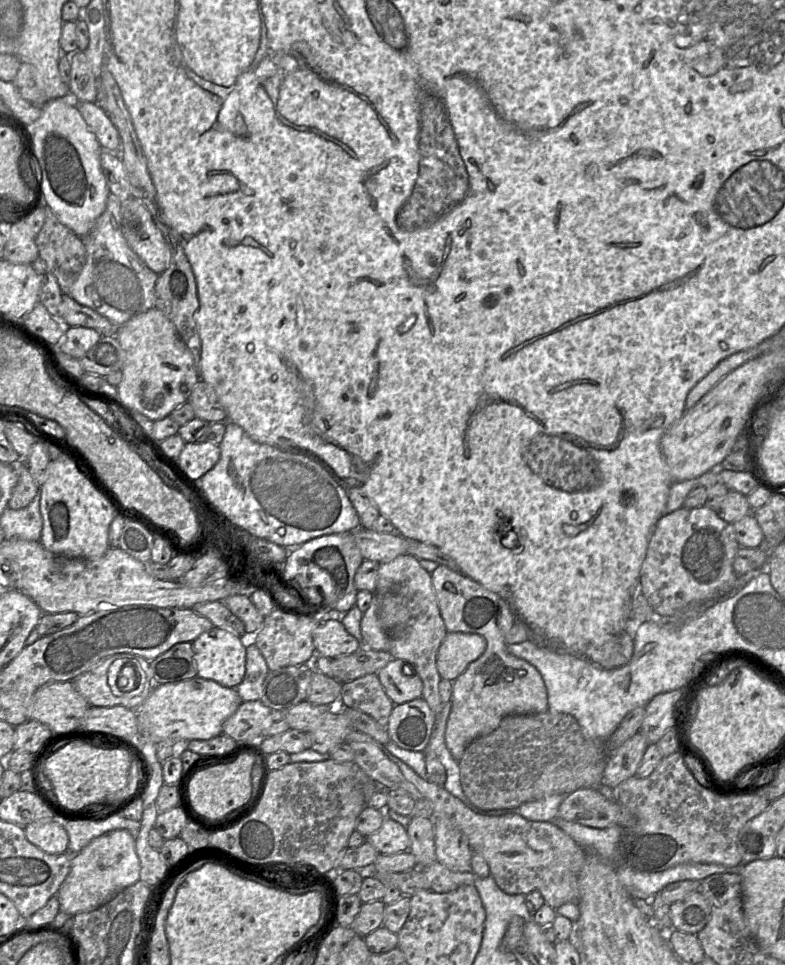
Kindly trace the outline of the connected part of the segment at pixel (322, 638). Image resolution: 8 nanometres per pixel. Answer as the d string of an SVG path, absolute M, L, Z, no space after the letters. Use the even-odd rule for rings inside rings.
M341 616L323 617L313 633L315 655L323 655L329 658L337 658L352 654L362 647L344 624Z

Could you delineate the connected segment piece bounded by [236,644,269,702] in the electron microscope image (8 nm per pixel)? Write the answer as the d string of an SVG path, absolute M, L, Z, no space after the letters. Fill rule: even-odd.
M256 644L246 648L246 672L236 690L242 700L260 700L263 683L269 672L268 665Z

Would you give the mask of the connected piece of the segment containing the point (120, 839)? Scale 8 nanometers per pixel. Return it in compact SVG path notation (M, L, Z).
M119 829L96 837L72 857L70 872L56 894L60 911L72 916L93 911L140 880L139 876L140 861L135 850L135 835Z

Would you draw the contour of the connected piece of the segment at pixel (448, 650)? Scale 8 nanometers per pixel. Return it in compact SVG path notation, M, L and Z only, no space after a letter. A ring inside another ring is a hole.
M447 632L436 658L440 677L454 682L471 662L482 655L485 648L486 640L479 634Z

